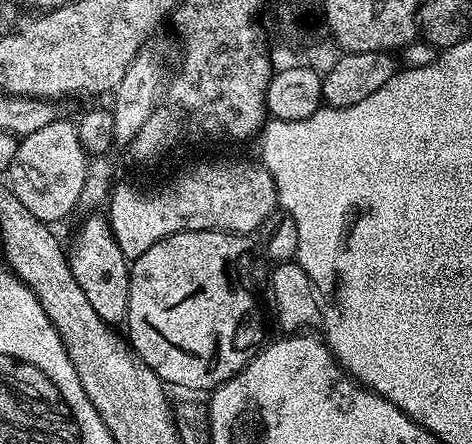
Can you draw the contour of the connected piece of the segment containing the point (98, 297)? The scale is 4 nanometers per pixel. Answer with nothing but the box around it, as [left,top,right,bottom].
[66,214,130,325]

